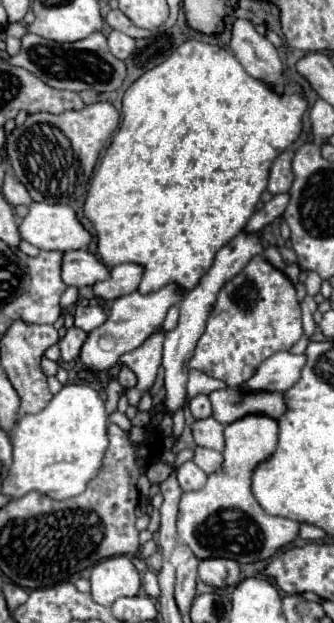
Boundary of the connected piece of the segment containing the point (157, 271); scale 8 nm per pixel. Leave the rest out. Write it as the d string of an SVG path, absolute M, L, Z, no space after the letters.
M188 40L124 92L121 109L118 132L92 176L84 202L84 216L94 224L98 236L98 254L108 268L124 262L140 264L144 268L140 294L168 284L176 284L180 292L190 292L214 264L216 252L252 218L276 154L286 150L302 130L306 100L294 84L288 84L286 92L278 96L248 76L232 52Z

